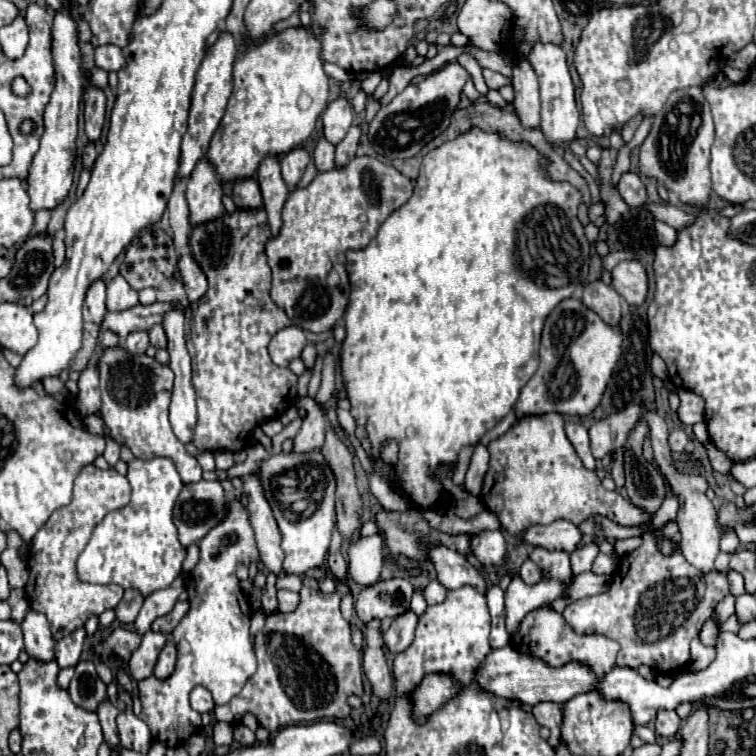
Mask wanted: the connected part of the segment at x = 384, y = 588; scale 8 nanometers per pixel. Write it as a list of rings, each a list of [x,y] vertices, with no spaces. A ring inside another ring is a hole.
[[[406,578],[380,580],[372,586],[362,588],[362,592],[356,596],[354,610],[364,624],[388,616],[396,618],[410,610],[412,594],[414,586]]]

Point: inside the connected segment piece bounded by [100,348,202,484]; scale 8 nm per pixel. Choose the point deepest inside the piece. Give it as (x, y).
(136, 390)

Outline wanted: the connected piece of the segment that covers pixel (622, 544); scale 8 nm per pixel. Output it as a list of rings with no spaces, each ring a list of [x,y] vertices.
[[[634,536],[634,538],[628,538],[616,542],[615,550],[620,557],[624,557],[624,555],[634,552],[640,544],[642,544],[642,538],[640,538],[640,536]]]

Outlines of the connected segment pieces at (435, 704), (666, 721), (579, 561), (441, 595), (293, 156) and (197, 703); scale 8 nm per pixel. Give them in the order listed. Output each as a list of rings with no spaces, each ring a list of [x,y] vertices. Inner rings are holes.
[[[426,676],[412,694],[412,710],[416,720],[426,720],[426,716],[436,712],[436,708],[440,708],[440,704],[444,704],[444,700],[450,700],[456,692],[460,692],[460,686],[450,676]]]
[[[660,710],[656,716],[656,728],[654,732],[662,738],[674,738],[680,730],[682,720],[678,718],[678,714],[674,710]]]
[[[594,542],[584,544],[584,546],[578,546],[578,548],[570,554],[570,560],[572,560],[572,570],[574,570],[576,574],[590,570],[590,568],[592,568],[594,558],[598,556],[598,552],[600,552],[600,548],[598,548],[598,544],[594,544]]]
[[[438,580],[430,582],[430,584],[424,588],[424,596],[426,596],[426,602],[428,602],[428,604],[440,604],[440,602],[444,602],[446,592],[448,592],[448,590],[446,590]]]
[[[294,148],[292,152],[288,152],[286,156],[282,156],[280,160],[280,166],[282,166],[282,178],[286,184],[290,186],[296,186],[306,170],[310,162],[310,156],[304,148]]]
[[[196,686],[192,692],[190,692],[190,706],[196,710],[196,712],[212,712],[214,710],[214,700],[212,700],[212,694],[204,688],[204,686]]]

